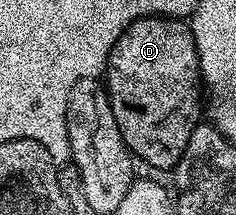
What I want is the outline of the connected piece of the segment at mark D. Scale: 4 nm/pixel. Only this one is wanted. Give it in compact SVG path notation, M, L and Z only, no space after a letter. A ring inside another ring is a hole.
M139 17L131 27L118 39L118 43L114 43L114 47L108 56L106 66L106 88L108 98L112 104L114 111L114 119L118 123L120 133L124 136L124 141L128 145L128 150L132 152L133 158L145 161L152 169L168 169L175 170L177 163L182 159L182 155L186 151L186 143L190 143L190 131L194 131L194 127L201 120L200 117L200 101L202 105L202 78L200 76L200 56L196 50L194 43L194 35L191 28L183 20L175 17Z

